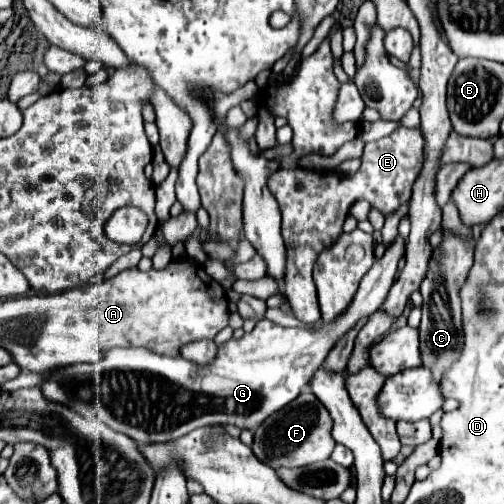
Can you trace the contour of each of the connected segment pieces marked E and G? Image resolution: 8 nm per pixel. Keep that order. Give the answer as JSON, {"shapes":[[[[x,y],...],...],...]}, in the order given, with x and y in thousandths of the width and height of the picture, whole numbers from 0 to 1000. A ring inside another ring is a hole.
{"shapes":[[[[792,252],[772,272],[728,284],[716,319],[720,327],[700,351],[681,351],[669,339],[633,343],[617,335],[554,335],[538,343],[538,359],[530,359],[530,371],[550,395],[562,431],[558,466],[569,494],[569,538],[562,550],[562,577],[569,585],[581,625],[609,645],[629,641],[637,633],[629,573],[617,546],[621,526],[633,502],[677,466],[692,411],[708,395],[728,395],[760,427],[772,427],[815,395],[815,367],[823,363],[823,351],[831,351],[831,335],[839,331],[835,256]]],[[[788,470],[764,506],[740,522],[704,581],[704,597],[696,597],[688,621],[665,645],[641,645],[637,637],[621,653],[565,653],[522,633],[474,677],[458,673],[435,688],[427,716],[407,728],[391,728],[363,708],[323,708],[280,688],[232,688],[212,696],[188,724],[137,724],[93,740],[81,776],[97,796],[125,800],[173,831],[196,831],[220,851],[256,863],[276,883],[347,875],[391,847],[442,839],[506,855],[522,831],[577,800],[601,776],[617,740],[625,740],[688,653],[700,653],[712,633],[760,605],[784,562],[800,490],[804,478]]]]}

